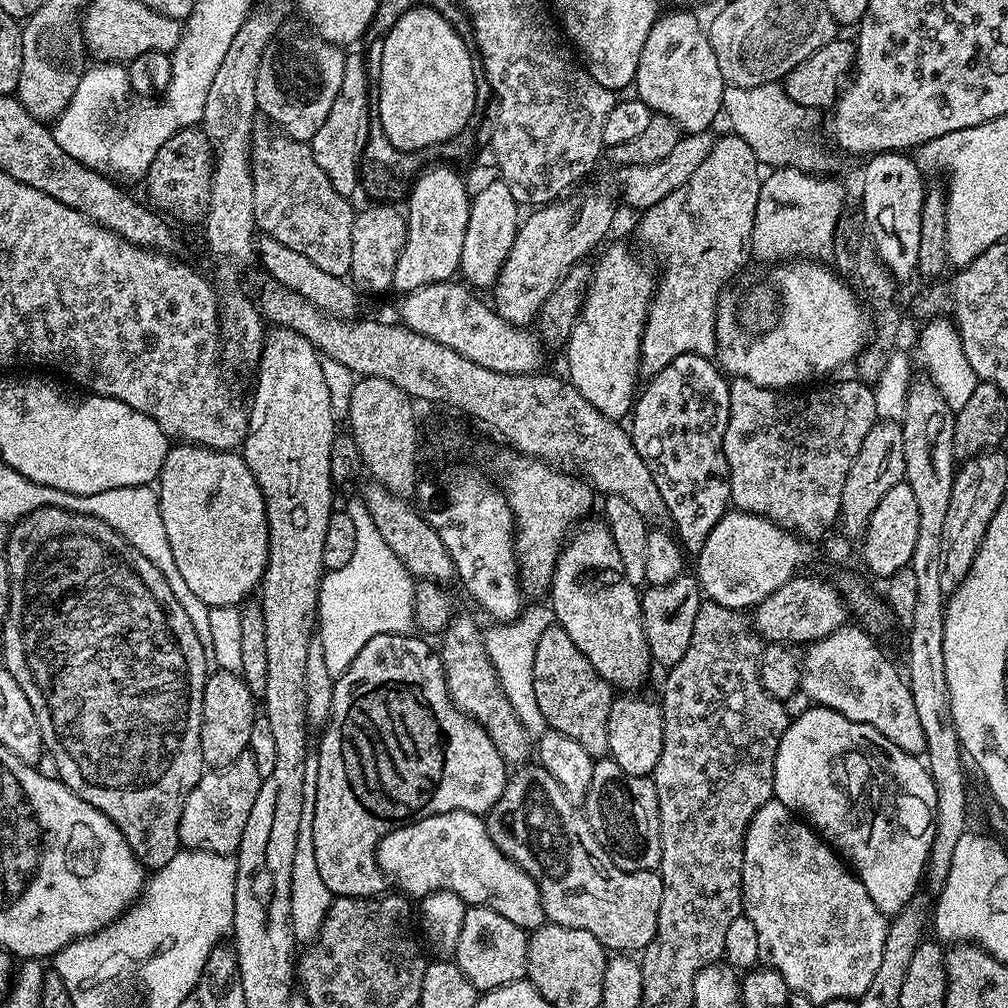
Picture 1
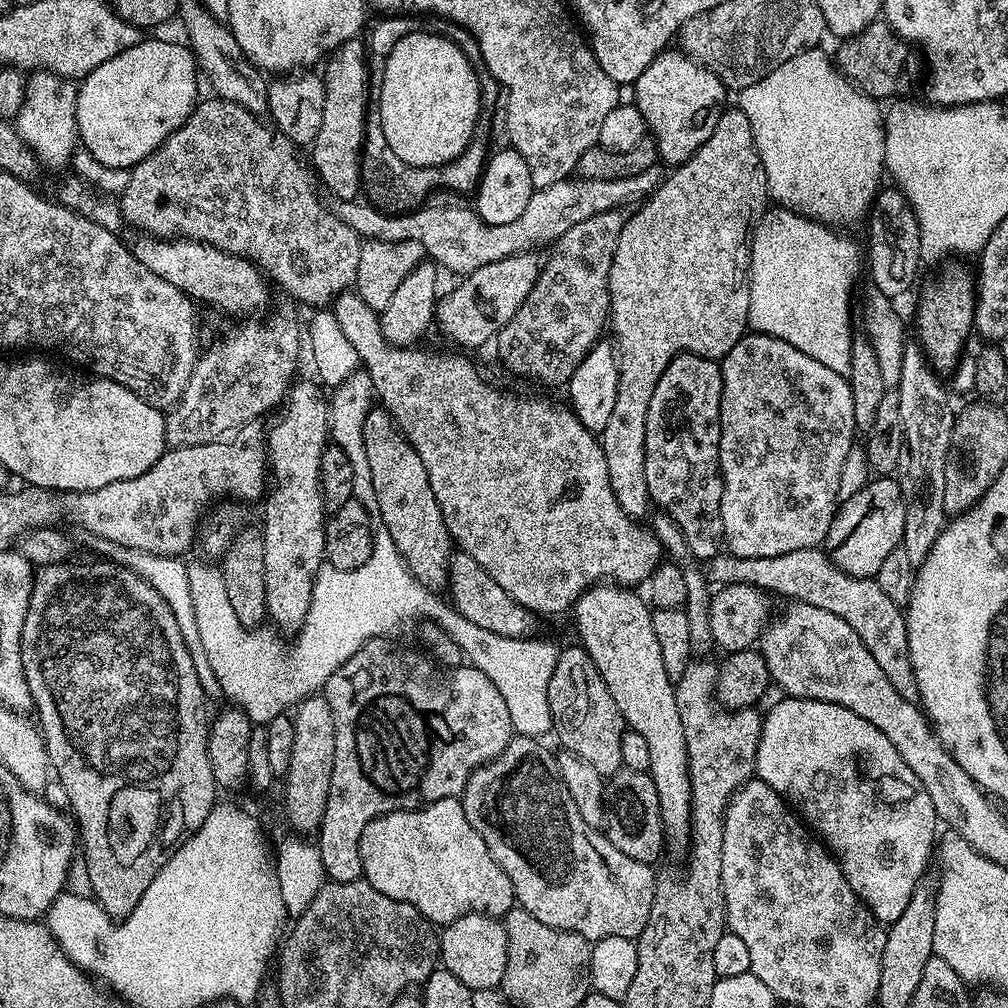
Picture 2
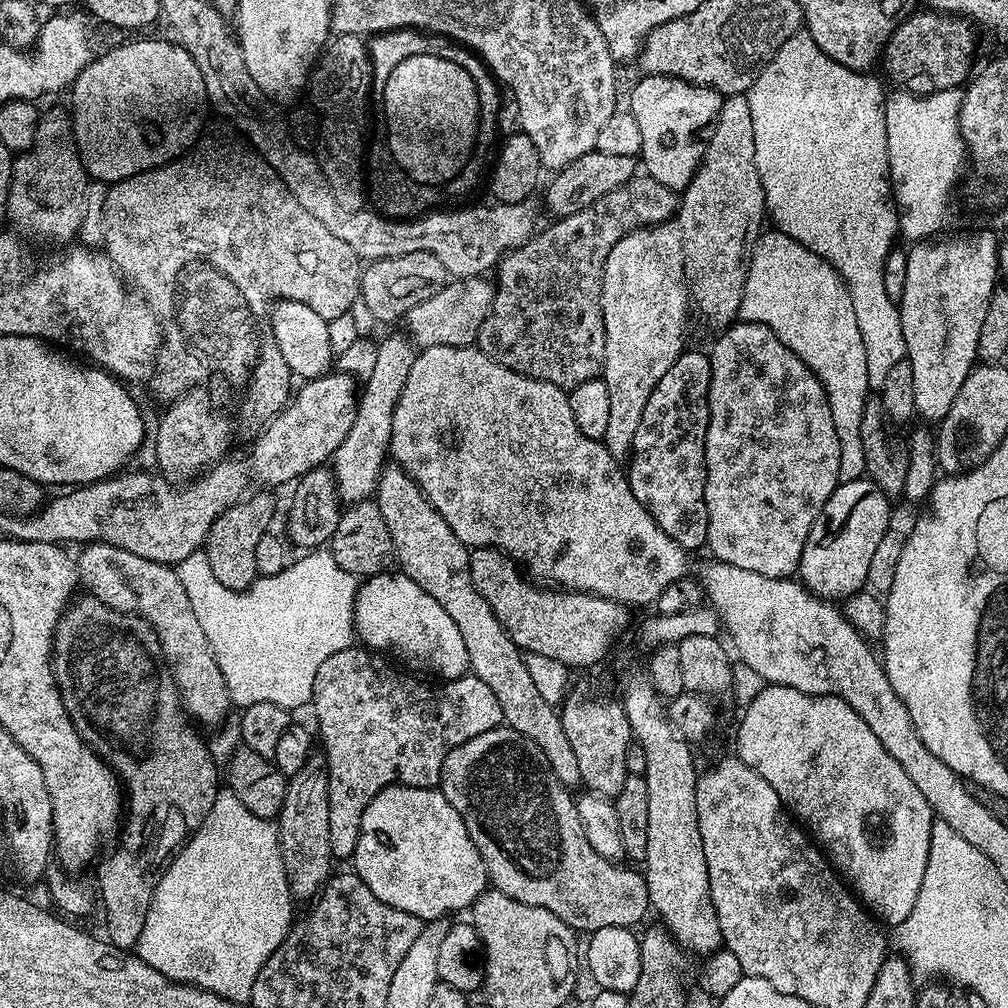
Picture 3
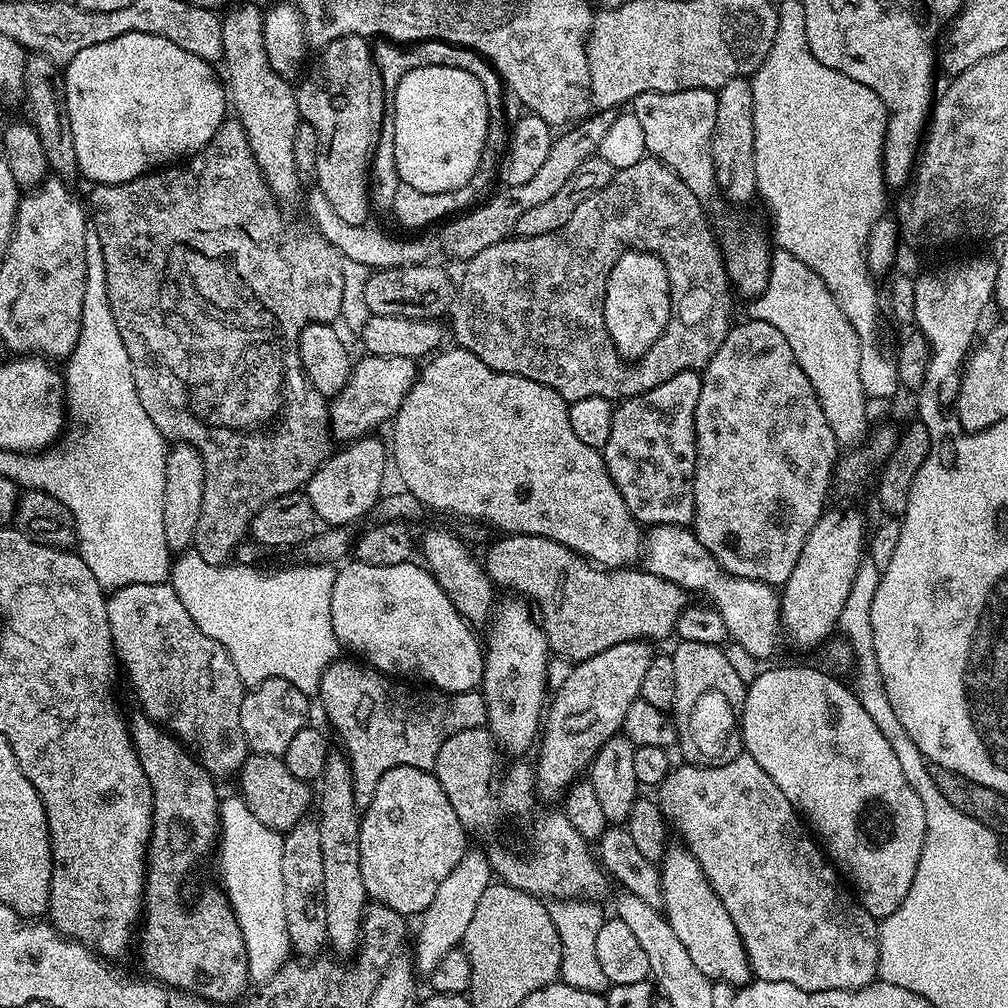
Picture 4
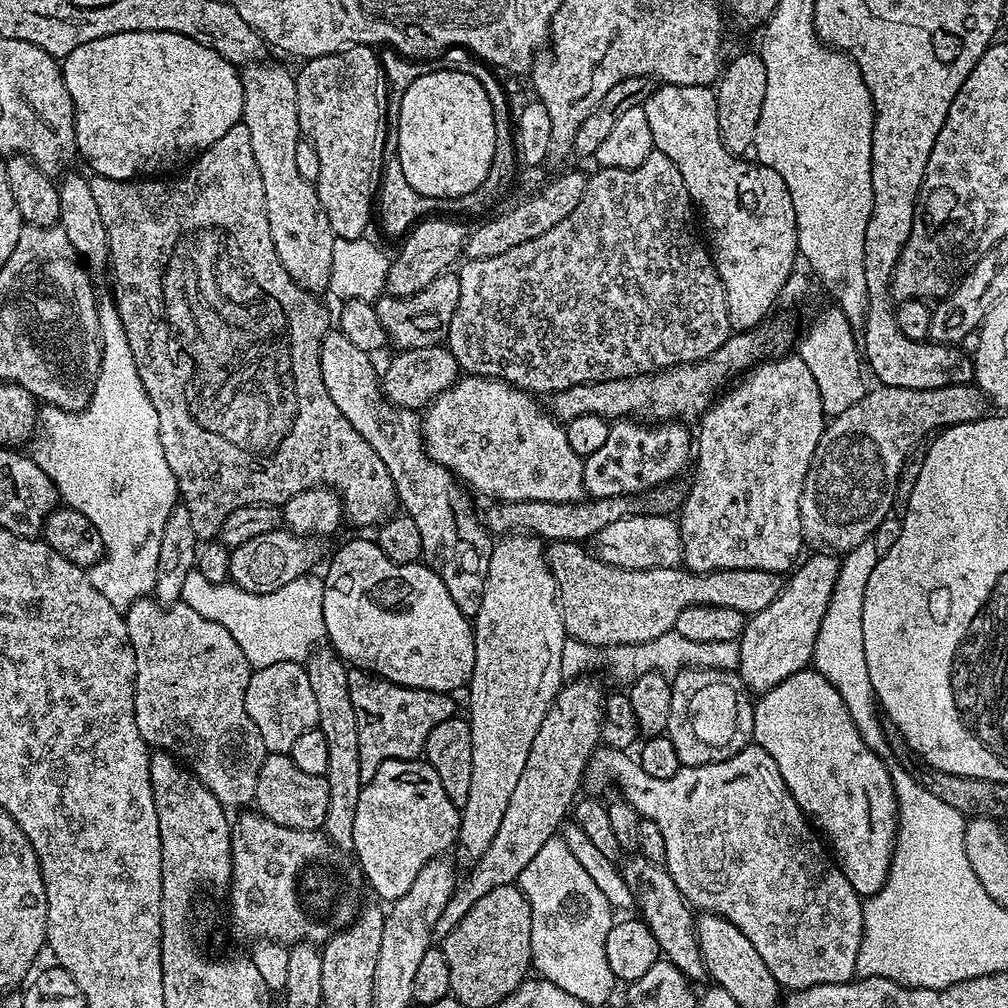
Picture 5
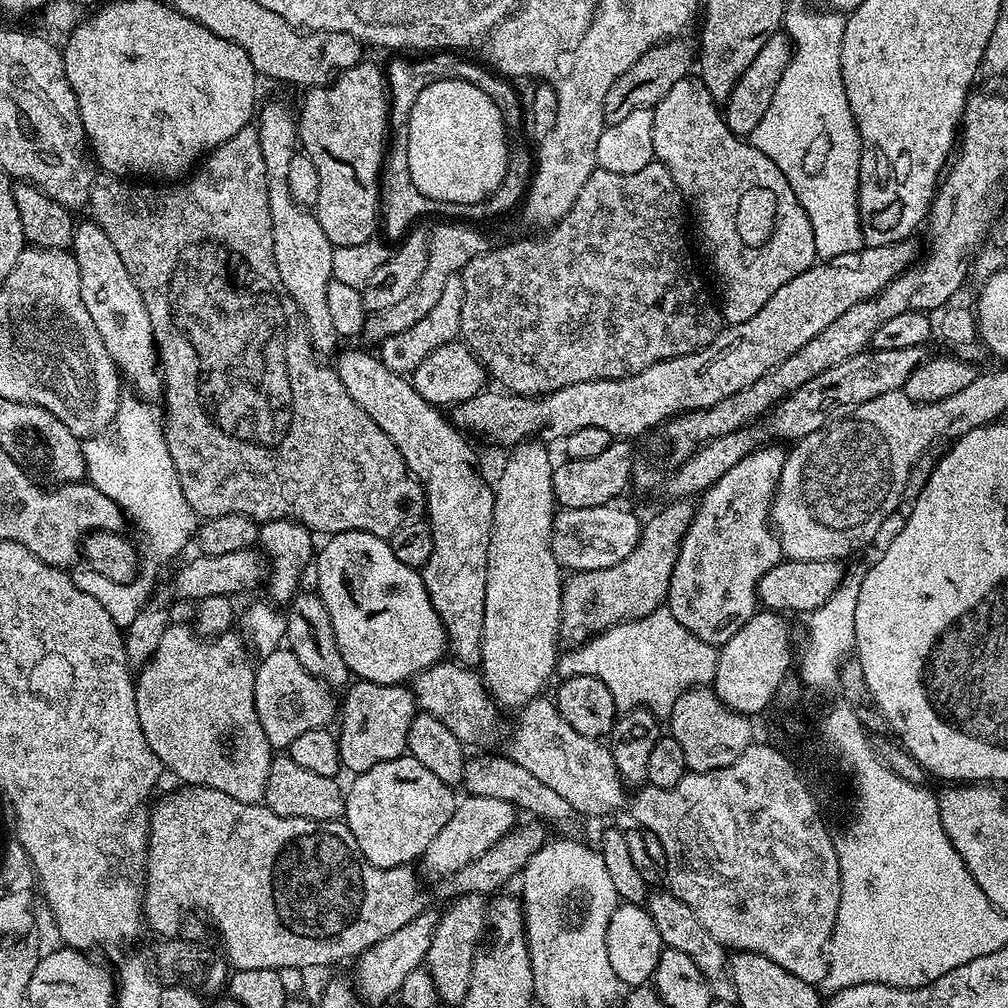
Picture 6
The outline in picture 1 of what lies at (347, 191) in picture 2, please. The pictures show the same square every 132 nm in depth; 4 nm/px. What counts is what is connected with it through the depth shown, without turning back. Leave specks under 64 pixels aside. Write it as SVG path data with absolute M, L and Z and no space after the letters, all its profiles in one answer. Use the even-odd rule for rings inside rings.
M349 51L344 57L342 70L342 90L338 90L338 98L334 98L334 106L330 106L330 114L326 114L326 122L322 122L318 134L310 141L314 154L314 162L322 166L322 174L330 178L330 186L338 190L338 194L352 198L358 192L360 183L360 159L362 150L368 141L368 110L370 107L370 85L365 57Z

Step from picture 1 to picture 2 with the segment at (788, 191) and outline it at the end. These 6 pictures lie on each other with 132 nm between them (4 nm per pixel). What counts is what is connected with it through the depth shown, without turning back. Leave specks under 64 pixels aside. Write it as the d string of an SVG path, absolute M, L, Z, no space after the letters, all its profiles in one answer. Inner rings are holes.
M772 206L764 213L752 235L748 293L750 310L748 326L753 333L773 336L790 342L802 354L810 354L822 366L830 366L847 376L850 370L852 329L852 287L860 272L860 248L848 236L839 236L835 227L799 216L789 208Z

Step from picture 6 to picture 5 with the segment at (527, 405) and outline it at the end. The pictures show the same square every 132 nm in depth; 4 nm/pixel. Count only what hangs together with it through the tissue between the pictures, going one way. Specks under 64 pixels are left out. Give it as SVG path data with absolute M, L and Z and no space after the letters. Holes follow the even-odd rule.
M770 324L754 328L751 332L738 332L729 335L727 342L718 346L718 350L714 350L714 354L710 354L707 360L699 360L693 364L677 364L675 368L666 368L646 376L631 376L621 380L595 380L592 384L579 384L578 386L570 386L561 392L553 392L550 396L550 400L552 400L550 411L561 422L582 418L582 414L601 416L603 420L609 422L629 418L641 422L689 422L688 420L692 419L695 421L703 416L706 409L712 405L712 401L729 387L733 378L756 367L769 354L784 354L791 349L788 348L791 344L793 347L794 336L792 340L791 330L784 324Z

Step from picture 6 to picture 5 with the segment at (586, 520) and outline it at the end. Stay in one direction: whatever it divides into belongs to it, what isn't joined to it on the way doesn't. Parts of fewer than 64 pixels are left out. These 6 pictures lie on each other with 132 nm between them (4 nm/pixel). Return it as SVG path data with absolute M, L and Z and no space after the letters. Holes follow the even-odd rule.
M671 515L624 517L601 530L594 544L596 557L619 568L675 568L684 554L679 523Z

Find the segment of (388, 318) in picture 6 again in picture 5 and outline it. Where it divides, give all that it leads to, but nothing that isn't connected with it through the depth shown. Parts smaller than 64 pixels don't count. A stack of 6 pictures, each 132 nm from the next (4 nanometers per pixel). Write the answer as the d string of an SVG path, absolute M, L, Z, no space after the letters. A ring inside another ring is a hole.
M568 172L565 176L558 177L553 184L546 185L537 196L532 196L529 200L514 205L512 212L501 211L496 214L501 214L501 216L493 215L477 223L480 225L477 226L476 232L474 228L466 241L467 259L494 258L498 254L506 254L506 250L514 250L514 246L522 246L522 242L542 238L546 230L554 230L554 226L558 226L558 222L562 222L566 214L572 213L578 206L578 202L582 202L582 194L586 194L587 185L588 176L585 173Z

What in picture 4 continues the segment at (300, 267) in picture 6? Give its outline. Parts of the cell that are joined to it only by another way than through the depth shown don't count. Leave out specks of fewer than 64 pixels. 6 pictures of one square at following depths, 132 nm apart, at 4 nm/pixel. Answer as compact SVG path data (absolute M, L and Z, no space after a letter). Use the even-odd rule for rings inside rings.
M236 4L228 13L223 13L220 25L226 95L234 112L236 108L235 115L246 130L254 162L258 162L258 170L272 195L280 202L292 200L300 192L302 179L300 168L294 162L294 130L298 130L302 122L296 88L287 84L289 81L274 70L267 58L261 9L252 4Z

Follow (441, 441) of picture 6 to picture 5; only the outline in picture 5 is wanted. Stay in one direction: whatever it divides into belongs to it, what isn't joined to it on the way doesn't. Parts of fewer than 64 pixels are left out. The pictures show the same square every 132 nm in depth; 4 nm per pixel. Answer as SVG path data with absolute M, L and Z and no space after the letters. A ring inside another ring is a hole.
M338 330L329 331L328 335L320 341L320 369L322 370L322 382L326 382L326 394L338 410L374 446L374 454L386 462L386 470L390 470L390 478L396 487L396 499L399 507L418 525L418 535L422 538L422 560L428 567L434 569L438 578L450 590L450 598L458 605L458 610L469 618L474 618L482 606L482 594L486 586L486 574L490 566L490 554L494 543L493 537L482 523L481 517L472 513L473 497L466 491L465 485L457 480L455 474L446 466L434 462L428 457L424 448L424 429L422 420L413 409L397 408L395 404L385 400L382 391L382 380L378 375L378 368L372 365L373 357L369 353L358 350L350 338L346 338Z

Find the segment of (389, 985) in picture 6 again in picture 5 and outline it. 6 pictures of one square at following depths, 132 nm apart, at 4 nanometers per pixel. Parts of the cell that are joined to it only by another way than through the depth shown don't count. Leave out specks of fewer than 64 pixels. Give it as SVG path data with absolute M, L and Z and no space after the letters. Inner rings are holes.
M585 674L577 676L574 680L569 680L561 687L560 693L554 698L554 702L550 706L550 710L546 710L546 718L542 718L542 726L538 726L538 734L534 734L534 746L530 746L530 754L526 757L526 767L522 769L522 774L518 778L518 783L514 786L514 795L510 797L510 802L506 806L506 814L502 814L502 826L498 826L498 834L494 834L494 842L490 842L490 846L475 861L476 864L469 872L468 877L461 879L457 883L456 888L452 892L452 897L446 902L446 910L442 910L442 915L438 917L436 923L435 935L443 938L450 934L450 930L454 930L454 926L458 922L462 922L462 918L466 918L466 914L470 914L470 906L474 906L474 902L478 902L478 898L486 898L486 894L490 894L490 890L498 890L498 886L506 886L507 884L516 884L519 881L522 870L526 870L526 866L530 866L530 861L534 858L534 854L538 854L538 850L542 850L542 846L546 846L546 842L550 842L550 838L557 835L561 831L562 825L569 819L570 813L578 799L578 793L581 791L584 782L584 771L590 762L590 758L601 747L600 727L604 725L604 705L606 703L606 691L596 680L591 680L591 675Z

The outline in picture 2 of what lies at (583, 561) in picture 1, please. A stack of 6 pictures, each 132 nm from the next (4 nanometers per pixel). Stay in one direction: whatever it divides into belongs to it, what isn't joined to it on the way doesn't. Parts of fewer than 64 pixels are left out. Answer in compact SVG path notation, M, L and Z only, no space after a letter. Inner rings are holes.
M601 582L588 589L576 599L574 605L576 632L580 635L579 643L590 654L598 674L602 674L602 682L606 682L606 690L610 690L610 698L614 698L614 706L618 706L625 725L646 738L646 746L650 749L647 773L652 777L654 790L658 790L658 806L664 823L666 848L669 853L672 851L684 854L690 847L692 835L692 787L686 736L682 734L682 718L678 714L674 682L666 674L666 666L662 666L662 649L659 648L658 637L654 634L653 609L647 599L636 592L639 591L611 582Z

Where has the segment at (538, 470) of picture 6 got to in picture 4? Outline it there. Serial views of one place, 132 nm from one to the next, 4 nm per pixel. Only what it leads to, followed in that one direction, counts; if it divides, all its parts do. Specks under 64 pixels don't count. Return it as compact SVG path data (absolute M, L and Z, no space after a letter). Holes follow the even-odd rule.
M508 598L501 608L499 605L486 631L488 644L486 640L482 685L488 715L486 727L503 751L505 748L508 752L524 752L537 743L542 728L542 713L546 708L544 691L550 688L548 639L533 609L520 598ZM482 850L465 851L464 856L450 870L450 874L438 886L430 906L419 917L420 929L416 932L416 956L414 955L414 968L417 973L430 974L438 962L442 962L445 954L450 954L463 941L466 926L470 926L470 918L474 918L474 909L478 906L478 898L493 883L494 873L488 862L488 855Z

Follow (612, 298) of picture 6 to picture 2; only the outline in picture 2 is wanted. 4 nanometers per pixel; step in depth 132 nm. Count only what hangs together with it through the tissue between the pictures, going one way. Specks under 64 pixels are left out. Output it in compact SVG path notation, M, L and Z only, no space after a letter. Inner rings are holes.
M624 208L606 210L606 214L594 214L586 222L578 222L571 230L566 230L562 238L551 245L552 252L543 261L540 276L534 282L534 290L526 294L526 302L518 306L518 314L506 322L504 329L496 333L494 345L500 360L516 376L525 376L528 380L537 380L540 384L567 385L568 379L582 366L582 358L590 354L595 344L601 343L600 336L610 324L612 299L608 289L610 266L614 262L614 250L618 237L622 235L622 226L626 226L629 213Z

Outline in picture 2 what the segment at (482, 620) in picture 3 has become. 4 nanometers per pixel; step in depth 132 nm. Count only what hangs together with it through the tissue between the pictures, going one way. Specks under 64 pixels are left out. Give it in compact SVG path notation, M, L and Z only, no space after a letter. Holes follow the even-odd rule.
M373 406L366 414L364 427L366 458L370 462L370 478L374 481L374 494L378 498L378 520L394 538L398 554L422 586L429 590L443 589L448 582L448 561L454 551L452 535L446 530L438 498L430 486L426 466L418 458L418 450L400 433L392 415L382 406Z

